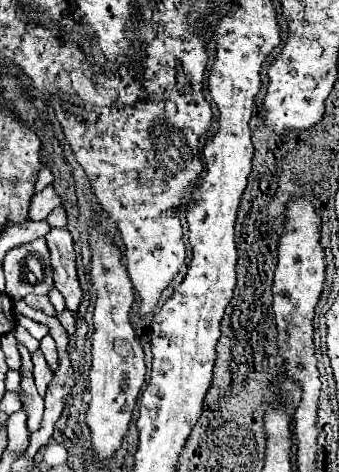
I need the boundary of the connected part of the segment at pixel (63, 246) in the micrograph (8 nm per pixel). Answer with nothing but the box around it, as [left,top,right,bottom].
[46,228,82,312]

